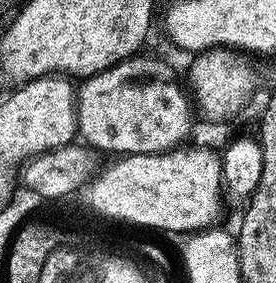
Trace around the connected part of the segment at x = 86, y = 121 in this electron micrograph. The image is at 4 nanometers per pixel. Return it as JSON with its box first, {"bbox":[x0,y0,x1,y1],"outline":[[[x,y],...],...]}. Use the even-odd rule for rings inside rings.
{"bbox":[77,54,195,156],"outline":[[[138,54],[129,60],[116,64],[113,68],[108,68],[95,76],[88,77],[78,89],[77,97],[77,129],[80,139],[94,151],[111,152],[114,156],[154,156],[159,153],[171,152],[182,147],[188,140],[186,140],[193,128],[193,116],[195,118],[195,110],[190,98],[190,95],[179,86],[176,72],[165,62],[155,58],[149,58],[146,54]]]}

